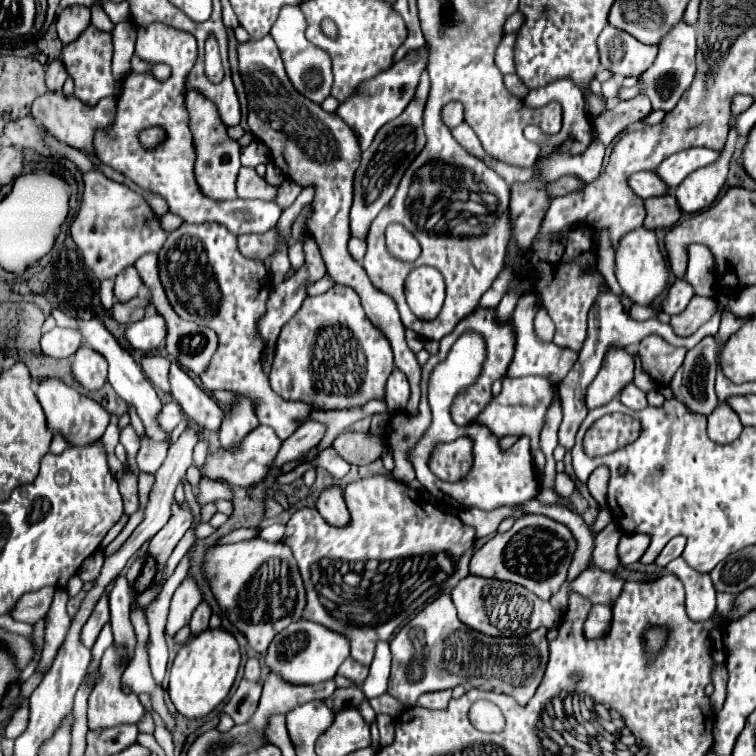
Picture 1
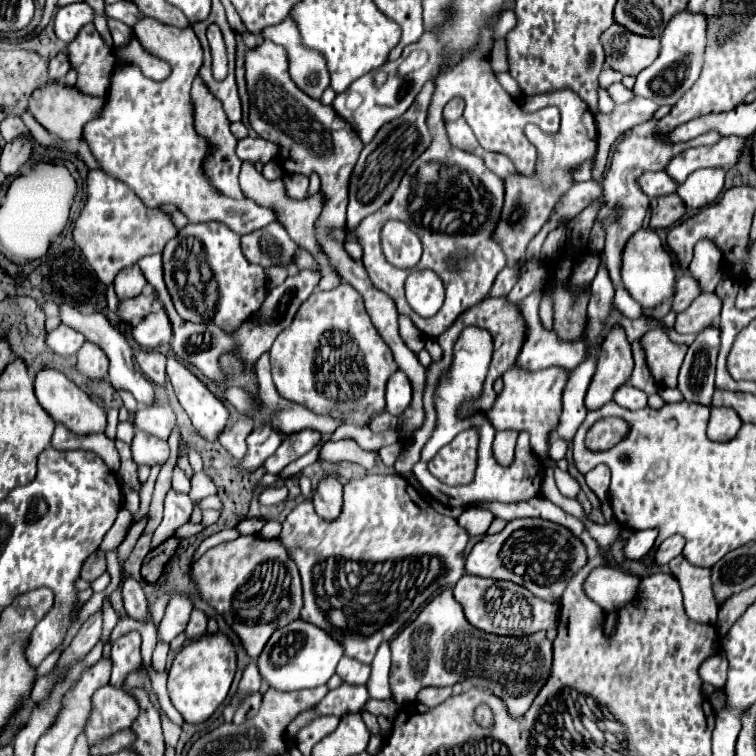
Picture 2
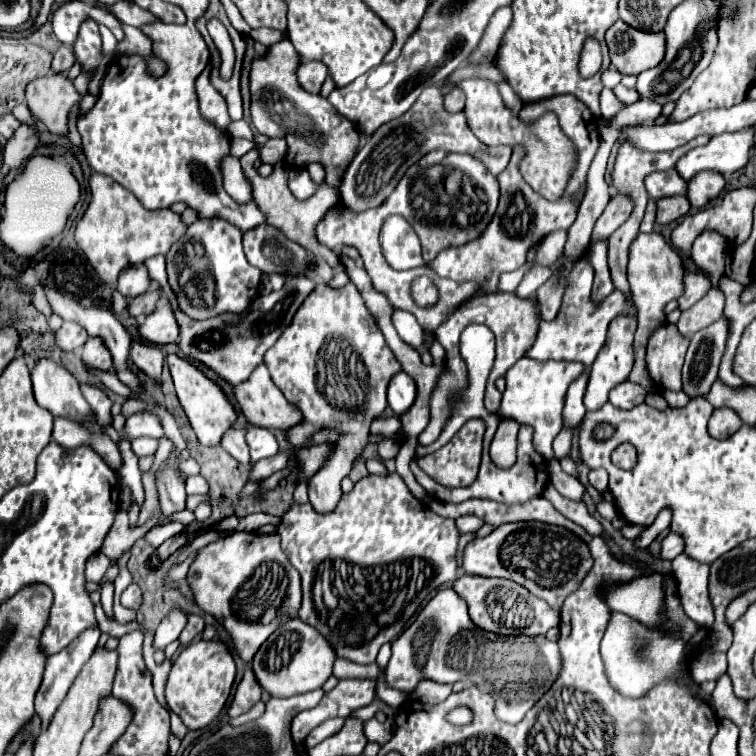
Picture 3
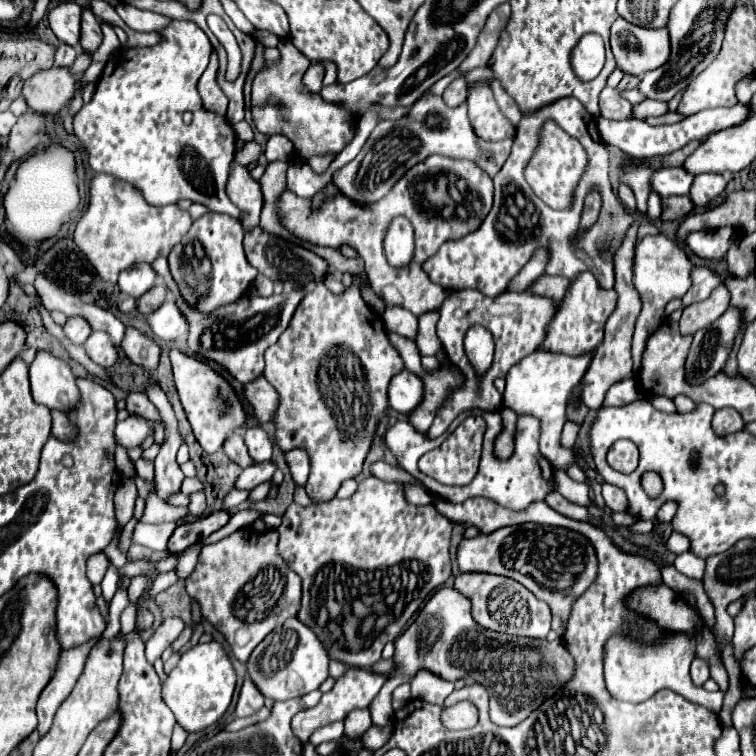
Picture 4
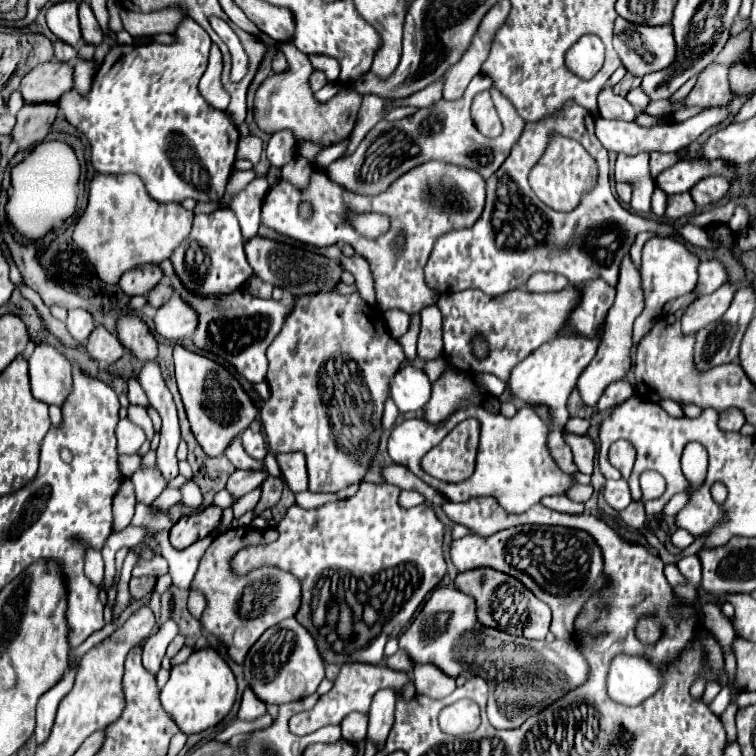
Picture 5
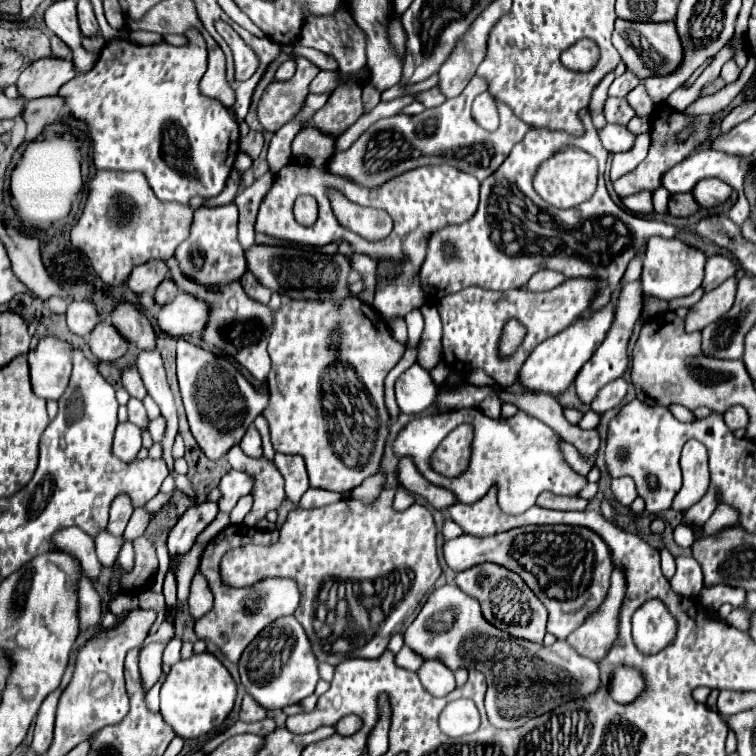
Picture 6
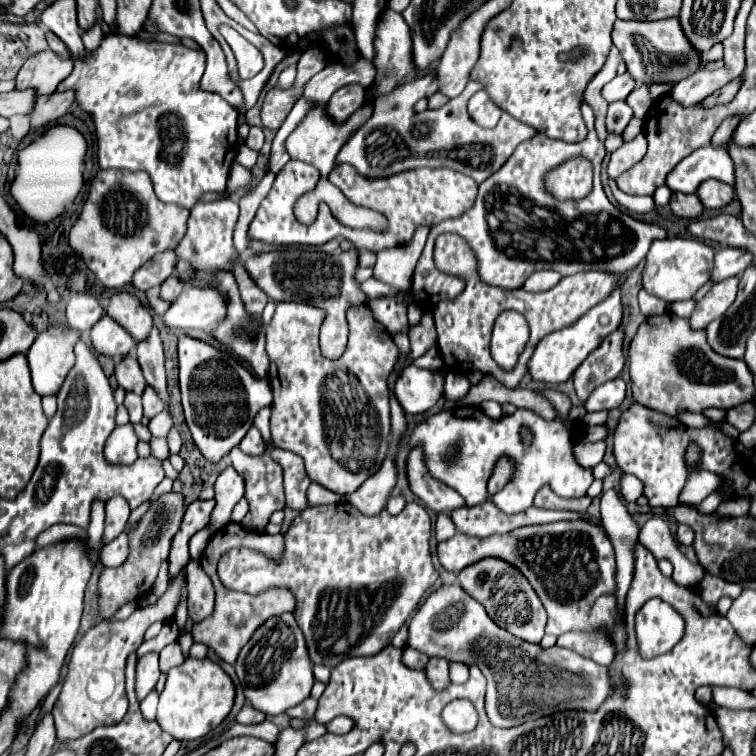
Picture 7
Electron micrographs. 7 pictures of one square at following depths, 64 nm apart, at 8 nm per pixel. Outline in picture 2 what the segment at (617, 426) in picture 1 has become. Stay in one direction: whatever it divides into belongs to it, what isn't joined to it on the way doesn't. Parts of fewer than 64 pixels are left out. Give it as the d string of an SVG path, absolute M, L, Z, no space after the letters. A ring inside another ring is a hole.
M606 417L598 420L586 434L586 446L590 450L608 450L620 442L628 432L628 424L618 417Z

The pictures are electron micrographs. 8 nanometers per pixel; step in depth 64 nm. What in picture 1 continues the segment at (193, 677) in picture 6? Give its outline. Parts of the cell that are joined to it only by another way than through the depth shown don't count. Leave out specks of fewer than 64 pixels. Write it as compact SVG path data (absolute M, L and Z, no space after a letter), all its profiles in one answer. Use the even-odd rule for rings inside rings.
M208 628L202 634L190 638L186 644L182 644L170 668L168 694L170 694L172 704L182 716L190 720L210 714L228 696L230 686L236 678L238 666L240 666L240 650L232 634L220 628L216 630Z

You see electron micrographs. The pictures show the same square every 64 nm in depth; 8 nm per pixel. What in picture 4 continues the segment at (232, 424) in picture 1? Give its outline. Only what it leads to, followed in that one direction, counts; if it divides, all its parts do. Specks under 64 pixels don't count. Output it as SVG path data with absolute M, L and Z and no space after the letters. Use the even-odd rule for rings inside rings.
M240 434L228 436L228 440L224 442L224 452L230 456L232 462L240 464L242 468L248 468L248 466L256 464L256 462L250 458L250 454L248 454L248 450L246 450L246 444L242 442L242 436L240 436Z

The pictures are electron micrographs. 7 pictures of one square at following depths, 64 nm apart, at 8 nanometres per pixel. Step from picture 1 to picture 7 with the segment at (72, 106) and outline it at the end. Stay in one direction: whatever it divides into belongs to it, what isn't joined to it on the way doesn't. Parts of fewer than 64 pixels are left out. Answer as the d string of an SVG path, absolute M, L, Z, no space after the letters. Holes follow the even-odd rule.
M52 50L36 52L36 56L30 56L18 76L16 76L16 88L26 90L34 88L38 94L52 94L60 80L64 80L72 72L72 60L64 56L56 56Z

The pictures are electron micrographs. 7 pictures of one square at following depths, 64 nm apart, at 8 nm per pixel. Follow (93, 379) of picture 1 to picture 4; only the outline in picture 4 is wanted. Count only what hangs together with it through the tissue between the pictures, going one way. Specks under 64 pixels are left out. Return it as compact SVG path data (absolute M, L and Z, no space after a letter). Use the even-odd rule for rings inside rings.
M92 332L84 348L86 348L86 354L104 368L110 368L120 356L120 352L116 352L116 344L112 344L112 338L106 332Z

